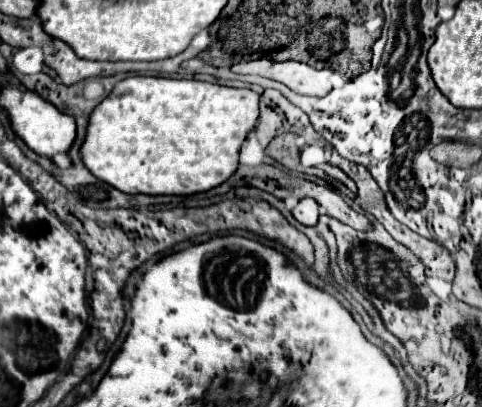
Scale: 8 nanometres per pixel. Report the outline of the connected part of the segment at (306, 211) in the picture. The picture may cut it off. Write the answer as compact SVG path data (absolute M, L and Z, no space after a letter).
M300 199L298 205L292 209L292 215L302 225L316 225L318 223L318 203L314 199Z

